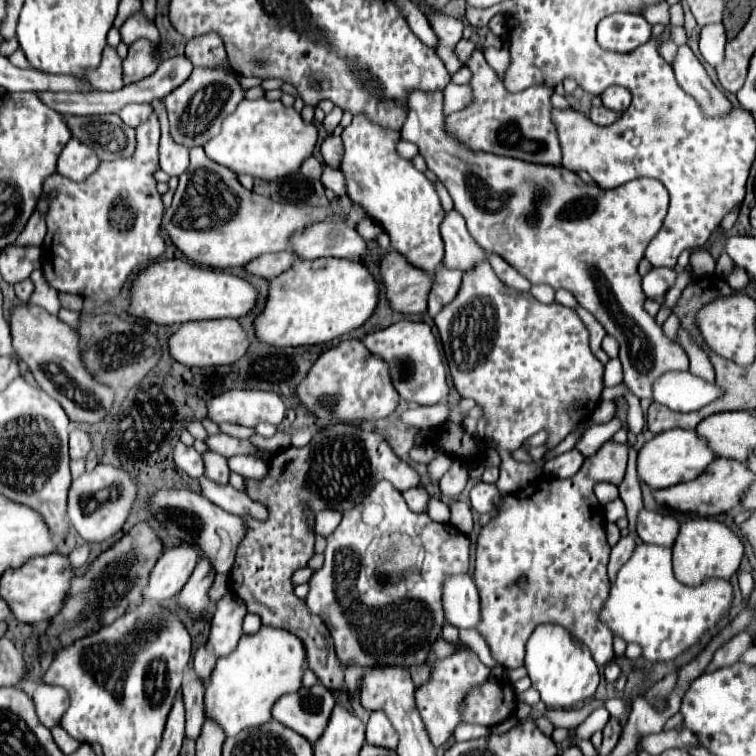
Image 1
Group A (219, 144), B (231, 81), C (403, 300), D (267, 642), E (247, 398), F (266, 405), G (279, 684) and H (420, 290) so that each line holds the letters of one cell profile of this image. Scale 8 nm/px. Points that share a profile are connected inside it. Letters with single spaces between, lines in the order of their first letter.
A
B
C H
D G
E F

